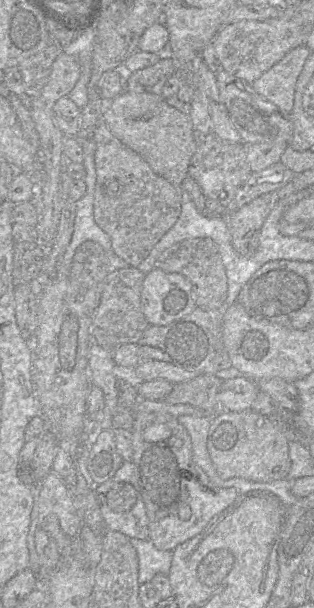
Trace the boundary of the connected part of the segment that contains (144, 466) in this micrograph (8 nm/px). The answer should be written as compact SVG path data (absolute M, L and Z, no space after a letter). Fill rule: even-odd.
M133 412L132 462L138 469L139 486L149 520L149 540L162 551L173 551L178 545L200 534L210 520L226 510L240 496L234 488L219 488L210 483L201 483L197 471L203 469L193 460L192 442L187 430L177 418L160 413Z

